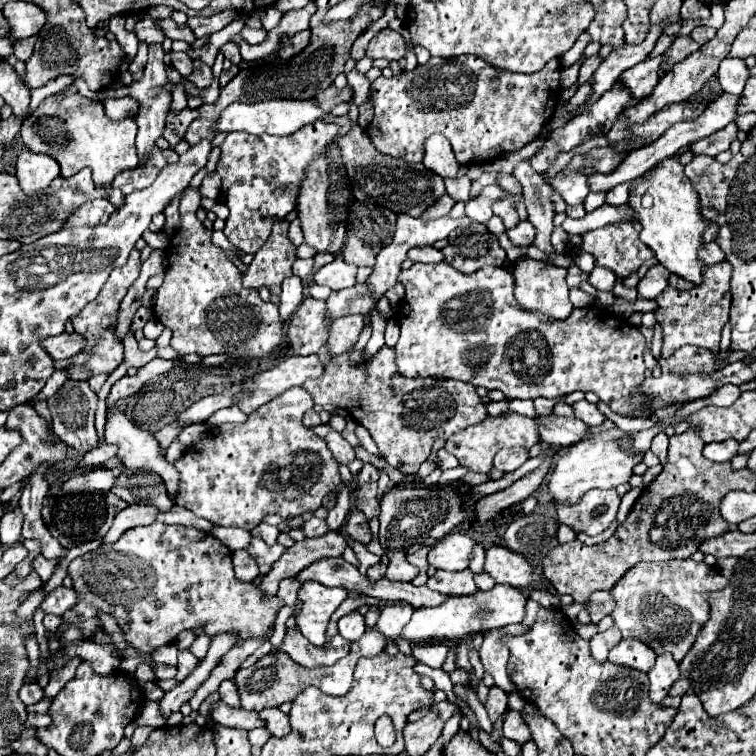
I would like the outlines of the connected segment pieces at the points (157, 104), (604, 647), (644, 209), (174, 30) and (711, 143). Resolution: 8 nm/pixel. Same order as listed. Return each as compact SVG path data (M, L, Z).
M151 44L148 47L148 60L145 70L143 70L143 78L139 82L131 82L129 84L129 90L131 90L131 98L139 100L141 102L141 108L139 108L139 114L137 114L137 126L139 126L139 132L137 132L137 154L139 154L139 160L143 162L145 158L149 158L149 154L153 152L155 148L155 140L159 136L163 136L163 128L165 128L165 118L167 118L167 112L169 112L169 104L171 104L171 94L167 90L163 90L163 84L167 82L167 76L165 76L165 66L163 66L163 56L165 52L162 48L162 44Z
M609 628L601 634L595 634L589 642L591 644L591 656L597 662L605 662L609 648L613 648L617 642L621 642L621 632L617 632L617 628Z
M677 158L663 160L651 176L643 176L631 184L629 204L637 210L639 222L643 226L639 238L653 252L659 264L663 264L669 272L701 286L703 270L707 268L699 262L697 252L703 246L703 232L709 226L709 220L701 214L699 194L693 190L689 178L683 176L683 166Z
M171 18L159 20L159 24L161 24L161 30L165 32L165 36L171 40L183 40L187 44L193 44L197 40L193 30L187 24L175 24Z
M731 122L731 124L727 124L725 128L717 130L715 134L705 136L705 138L701 138L701 140L697 140L697 142L691 142L691 144L689 144L689 152L693 152L693 154L711 154L711 156L717 156L719 152L723 152L723 150L729 148L729 144L731 144L731 140L733 140L735 136L737 136L737 124Z

